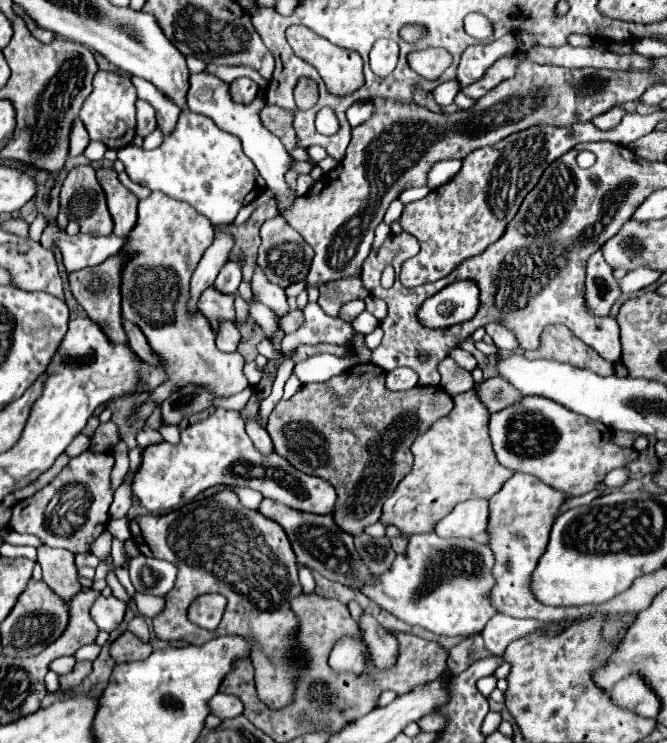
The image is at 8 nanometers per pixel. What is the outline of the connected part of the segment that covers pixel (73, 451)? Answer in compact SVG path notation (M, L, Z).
M78 434L78 436L70 442L70 446L68 446L64 452L66 452L66 456L74 458L74 456L82 454L84 450L88 450L88 446L90 446L90 438L84 436L84 434Z

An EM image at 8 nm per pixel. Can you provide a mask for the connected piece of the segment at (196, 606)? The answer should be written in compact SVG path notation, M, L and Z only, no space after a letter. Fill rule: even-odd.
M204 594L190 604L188 618L206 630L216 630L224 614L224 606L226 598L222 594Z

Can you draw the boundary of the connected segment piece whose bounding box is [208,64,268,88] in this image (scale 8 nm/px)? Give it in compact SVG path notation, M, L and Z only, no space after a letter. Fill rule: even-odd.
M210 64L210 66L208 66L208 72L214 74L214 76L218 76L218 78L224 80L224 82L232 82L232 80L236 80L238 76L248 76L248 78L252 78L258 86L262 86L262 88L268 86L268 82L266 82L254 68L250 68L250 66L216 66L216 64Z

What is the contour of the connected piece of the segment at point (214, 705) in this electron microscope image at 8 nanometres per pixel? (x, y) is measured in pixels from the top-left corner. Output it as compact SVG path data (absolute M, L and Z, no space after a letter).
M218 692L212 700L210 700L210 710L214 716L226 720L226 718L238 718L244 712L244 704L230 694L222 694Z

